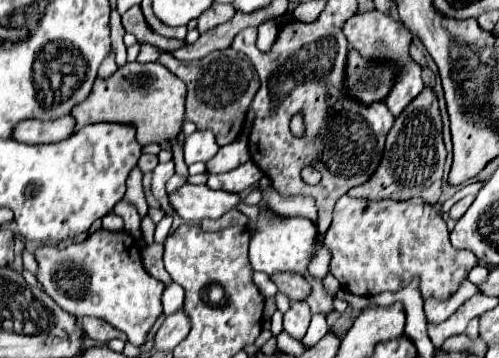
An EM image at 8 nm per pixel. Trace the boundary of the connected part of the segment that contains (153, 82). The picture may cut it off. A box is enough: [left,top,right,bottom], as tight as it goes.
[71,63,185,145]

